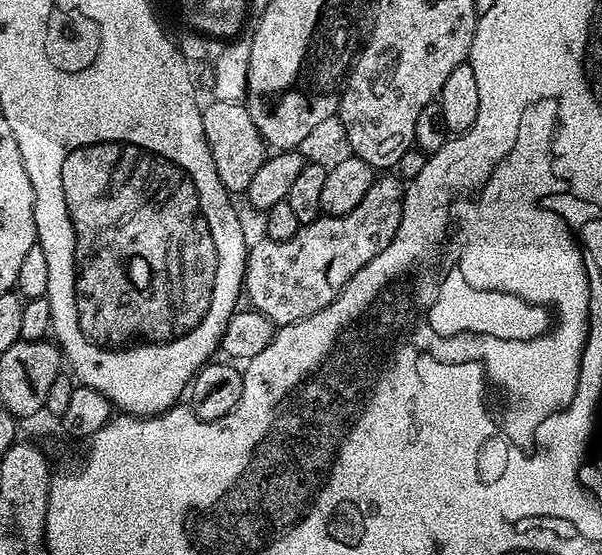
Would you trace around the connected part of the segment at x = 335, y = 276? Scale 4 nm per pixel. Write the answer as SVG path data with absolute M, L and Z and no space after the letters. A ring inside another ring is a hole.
M397 176L374 177L371 188L367 188L367 196L351 208L343 216L322 216L311 224L300 226L291 236L291 240L276 242L262 237L261 242L249 246L249 255L245 261L244 297L249 298L248 305L258 310L267 320L271 320L274 327L293 326L299 320L307 320L307 316L315 316L315 312L323 312L327 304L331 304L343 292L343 288L363 268L363 264L371 264L391 240L395 240L395 232L399 232L399 220L403 220L403 200L405 186Z

